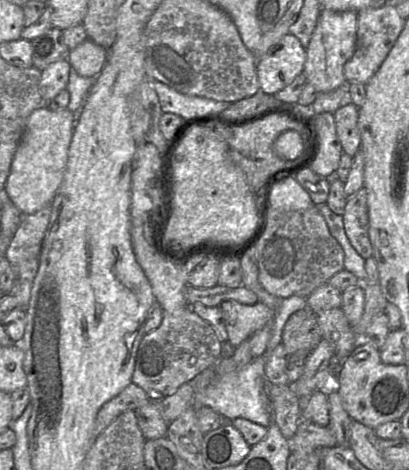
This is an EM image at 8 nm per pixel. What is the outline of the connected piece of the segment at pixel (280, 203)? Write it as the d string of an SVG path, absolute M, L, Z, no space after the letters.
M294 177L272 181L268 186L267 200L272 208L283 211L306 210L315 207L309 194Z

